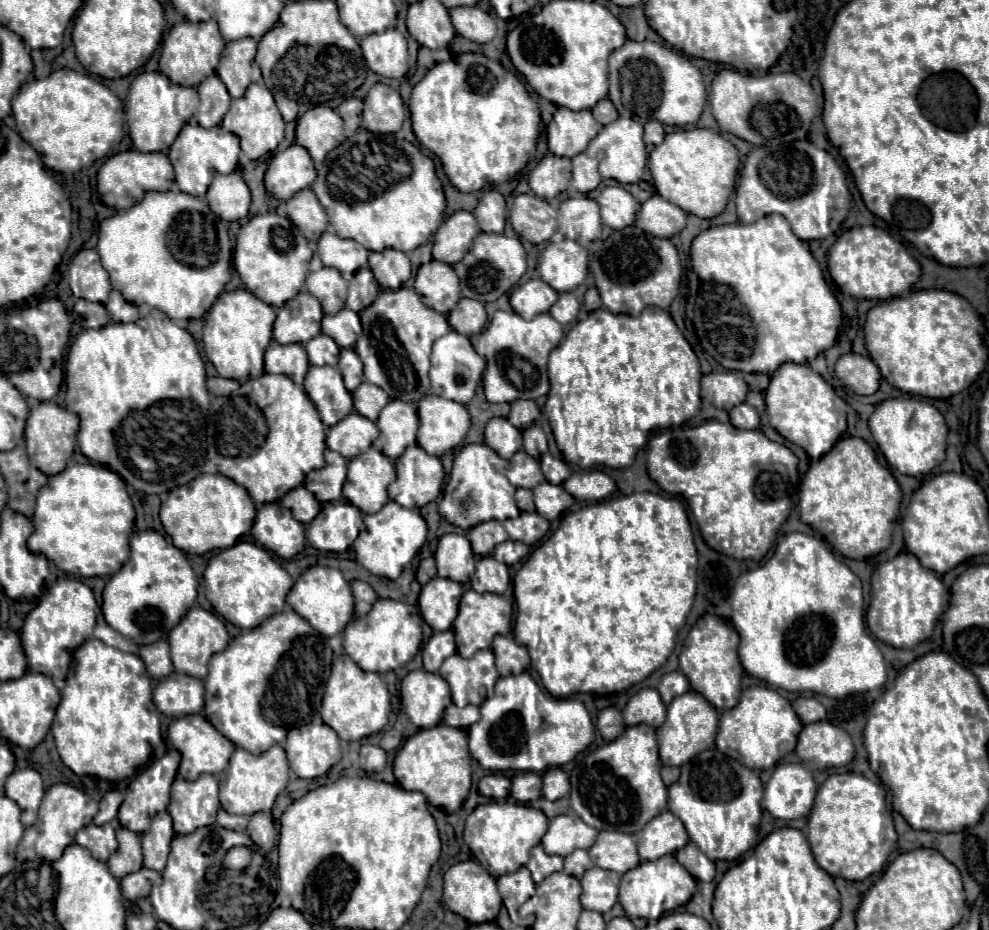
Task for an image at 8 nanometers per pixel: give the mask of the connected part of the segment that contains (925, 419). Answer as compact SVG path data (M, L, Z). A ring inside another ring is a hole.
M890 398L876 406L868 420L872 438L876 440L886 462L906 476L922 476L944 462L946 434L944 416L928 402L916 398Z

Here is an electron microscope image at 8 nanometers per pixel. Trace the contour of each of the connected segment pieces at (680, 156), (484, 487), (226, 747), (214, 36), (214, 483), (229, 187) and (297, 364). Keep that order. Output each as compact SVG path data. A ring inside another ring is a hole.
M708 128L676 130L666 134L664 142L648 156L654 188L666 200L680 206L686 214L698 218L714 218L722 214L736 184L738 150L732 142Z
M486 444L464 446L454 458L450 480L444 488L442 502L438 506L440 516L446 522L450 522L462 530L470 530L476 524L482 524L488 520L500 520L502 522L508 518L518 518L520 510L514 502L516 488L506 478L508 468L510 468L510 462L500 458Z
M190 714L174 720L168 726L168 738L172 746L182 754L178 776L184 780L196 780L200 774L220 774L228 766L228 760L236 748L228 738L216 732L216 728L212 728L212 724L208 724L202 714Z
M214 20L208 22L180 22L174 28L170 28L168 36L164 38L164 60L160 54L160 72L164 72L174 84L180 86L198 86L204 78L212 76L216 72L216 64L220 60L220 54L226 46L224 38L218 32L218 24Z
M200 474L186 486L174 488L160 508L160 520L176 548L188 554L204 554L210 550L230 548L236 540L250 532L256 510L248 492L222 474Z
M238 170L232 174L216 174L206 192L206 202L220 220L234 222L248 216L250 190Z
M272 344L264 354L264 370L268 374L284 374L296 386L304 384L308 366L308 356L300 344Z

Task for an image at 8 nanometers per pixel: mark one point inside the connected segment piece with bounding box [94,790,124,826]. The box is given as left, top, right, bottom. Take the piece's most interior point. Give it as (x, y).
(111, 801)

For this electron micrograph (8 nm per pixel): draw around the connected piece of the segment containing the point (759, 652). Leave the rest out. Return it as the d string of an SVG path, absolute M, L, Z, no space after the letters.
M792 532L776 546L774 556L764 566L742 574L732 590L730 624L740 634L738 658L744 670L788 692L812 690L828 698L844 698L854 692L880 688L886 682L882 652L866 634L860 578L820 538Z

